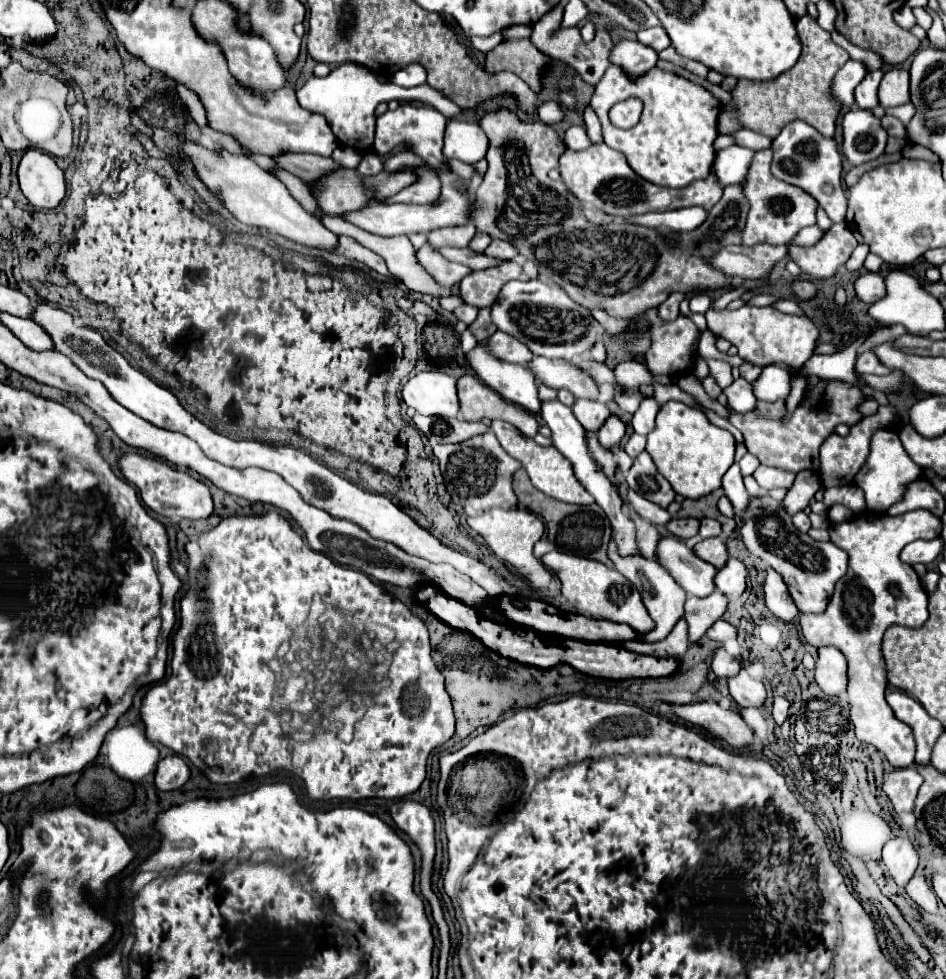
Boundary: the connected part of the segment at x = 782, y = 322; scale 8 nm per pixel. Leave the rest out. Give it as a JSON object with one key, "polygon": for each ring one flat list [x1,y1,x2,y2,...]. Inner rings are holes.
{"polygon":[[742,306,738,310,712,310,708,314,708,328,718,336,726,338,738,348,738,356,754,366,785,364,791,368,801,367,814,352,818,340,818,328,806,316,784,314,774,306]]}

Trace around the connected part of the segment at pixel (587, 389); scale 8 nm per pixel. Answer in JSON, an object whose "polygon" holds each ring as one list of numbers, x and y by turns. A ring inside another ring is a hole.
{"polygon":[[536,358,528,364,528,368,534,372,538,382,544,382,550,388,566,388,576,398,598,398,596,382,590,378,590,374,576,364,568,360,550,360,550,358]]}

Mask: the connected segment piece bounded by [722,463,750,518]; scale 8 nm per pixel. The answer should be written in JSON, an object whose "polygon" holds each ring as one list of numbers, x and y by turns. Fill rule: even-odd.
{"polygon":[[734,463,726,474,722,478,722,490,724,490,724,496,732,502,734,506,734,512,736,512,736,518,742,518,748,502,750,502,750,496,746,494,746,488,742,484,742,474,739,471,739,465]]}

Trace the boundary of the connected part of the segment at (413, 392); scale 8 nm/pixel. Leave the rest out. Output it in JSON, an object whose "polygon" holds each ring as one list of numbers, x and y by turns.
{"polygon":[[420,372,412,376,402,390,402,398,420,414,452,418,460,412,456,378,444,372]]}

